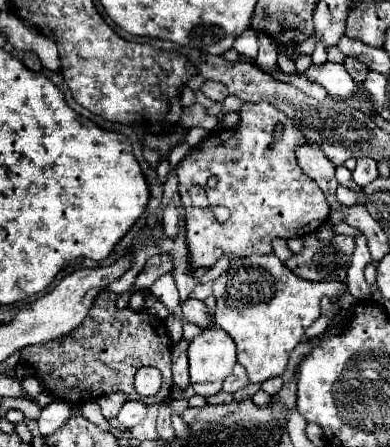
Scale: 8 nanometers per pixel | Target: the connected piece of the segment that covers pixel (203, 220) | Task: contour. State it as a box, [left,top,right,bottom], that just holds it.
[177,103,329,269]

